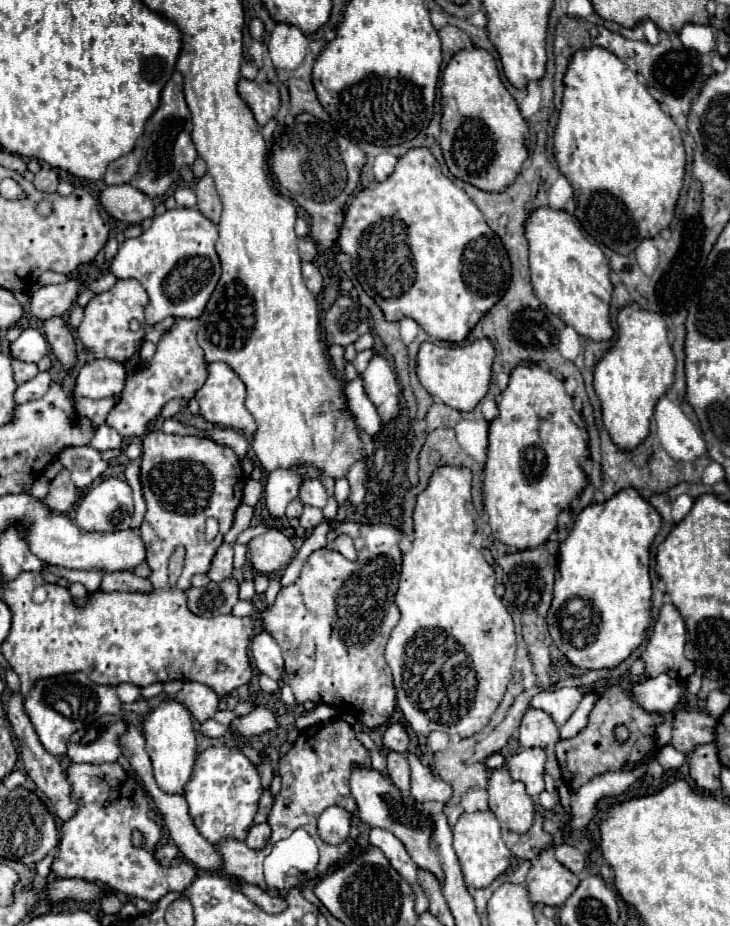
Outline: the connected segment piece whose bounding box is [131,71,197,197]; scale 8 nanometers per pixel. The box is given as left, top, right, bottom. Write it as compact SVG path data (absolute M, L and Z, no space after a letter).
M175 71L163 89L159 109L149 119L149 125L145 129L143 161L139 173L131 179L131 185L149 197L161 197L177 181L177 173L181 165L193 165L195 159L197 159L197 151L191 141L191 113L183 99L183 75Z

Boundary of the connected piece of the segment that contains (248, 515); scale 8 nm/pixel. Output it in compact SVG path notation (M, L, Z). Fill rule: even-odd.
M241 503L241 505L237 507L237 511L235 511L233 527L231 527L231 529L227 531L227 535L225 535L225 543L235 543L237 535L251 525L251 519L253 519L253 507L249 507L247 503Z

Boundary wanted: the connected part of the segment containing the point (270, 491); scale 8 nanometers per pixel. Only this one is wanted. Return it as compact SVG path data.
M275 469L267 477L265 485L265 505L271 519L281 519L283 511L291 499L297 497L301 479L293 472L286 469Z

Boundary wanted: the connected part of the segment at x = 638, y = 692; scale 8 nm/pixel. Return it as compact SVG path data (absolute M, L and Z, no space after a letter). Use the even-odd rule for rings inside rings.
M669 675L645 677L631 685L631 697L649 713L671 713L677 709L683 685Z

